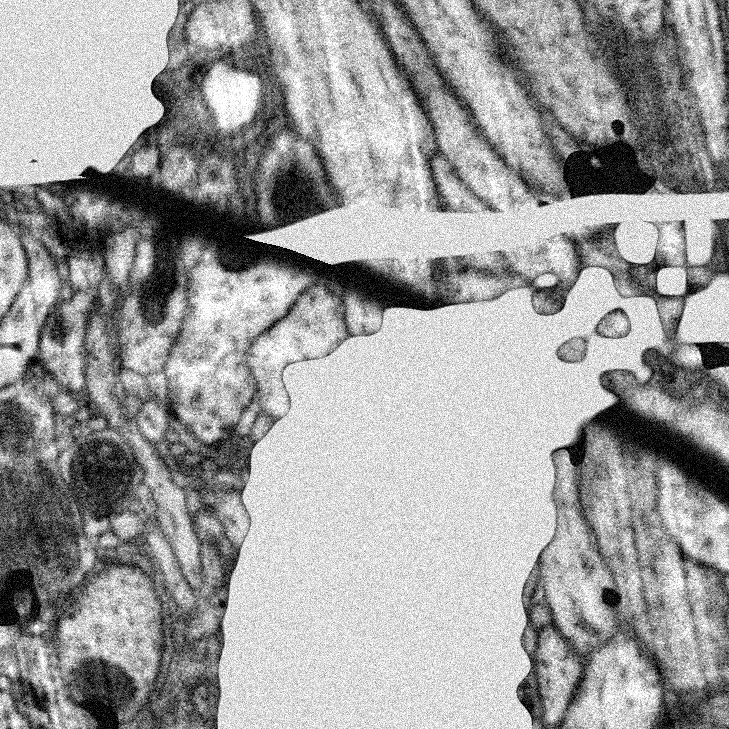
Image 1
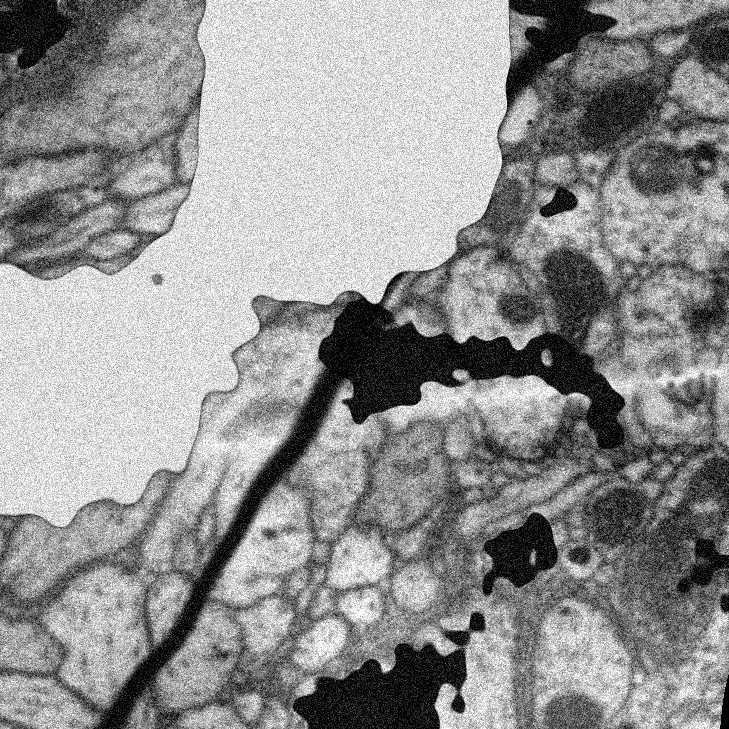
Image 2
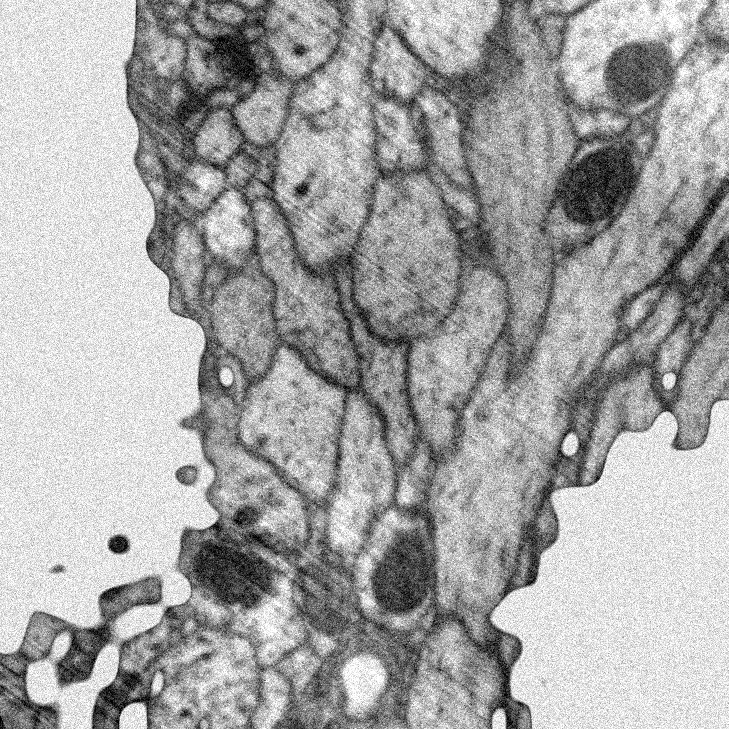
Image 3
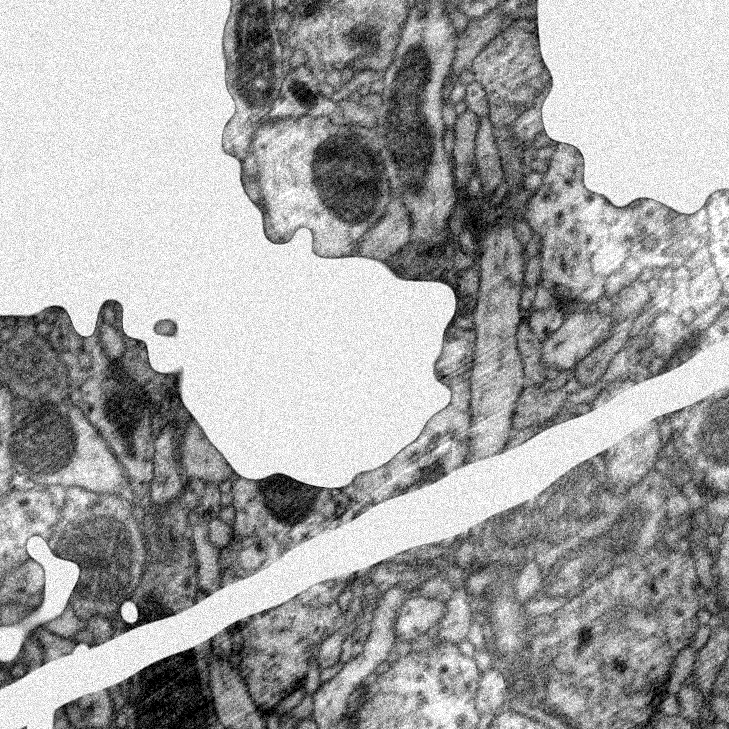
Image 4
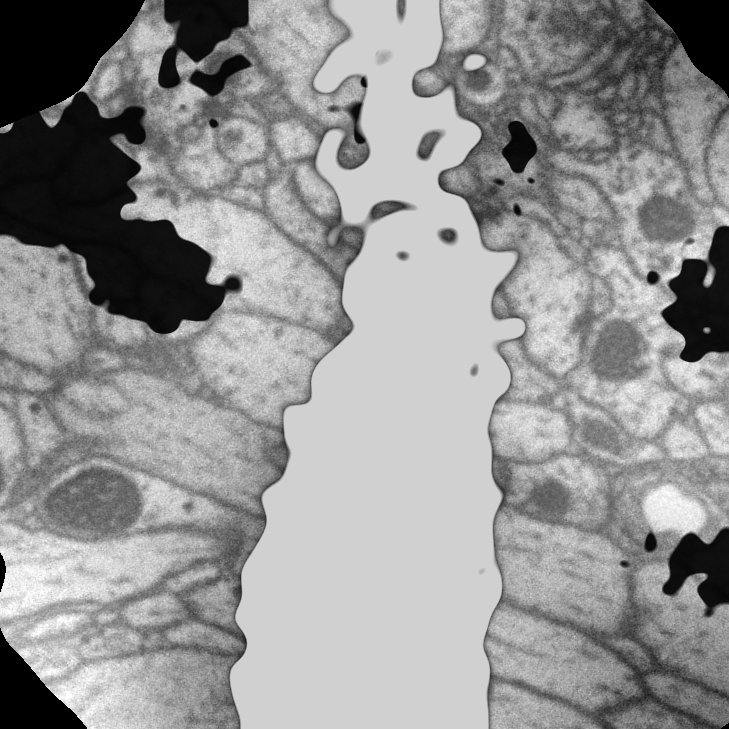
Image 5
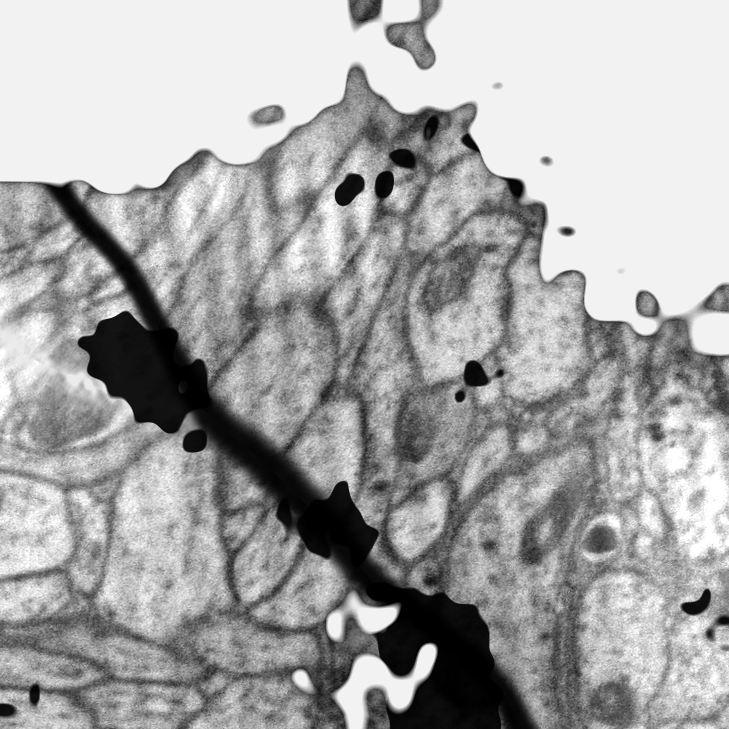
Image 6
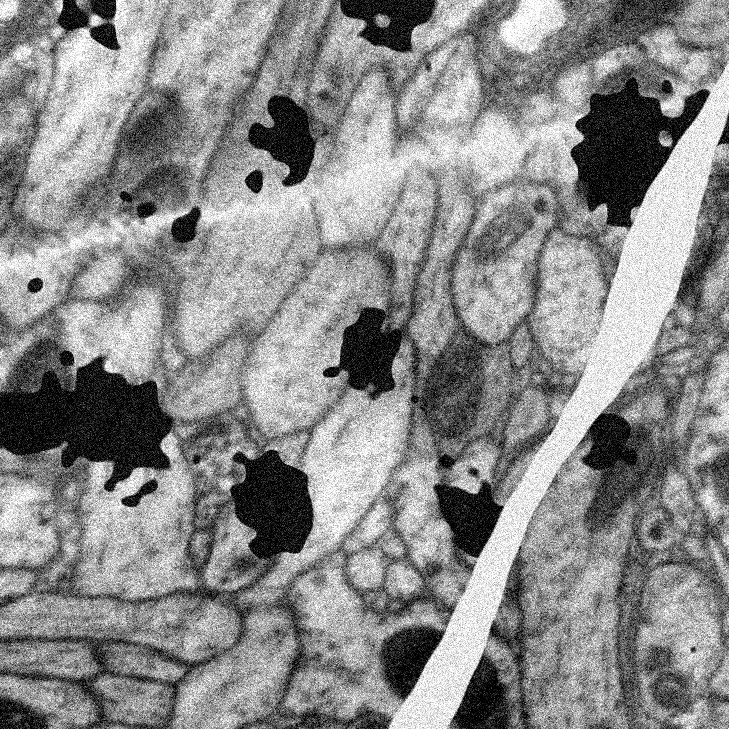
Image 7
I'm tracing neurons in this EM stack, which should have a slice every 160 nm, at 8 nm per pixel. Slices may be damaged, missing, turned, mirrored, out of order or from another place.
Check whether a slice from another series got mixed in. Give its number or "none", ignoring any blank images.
4

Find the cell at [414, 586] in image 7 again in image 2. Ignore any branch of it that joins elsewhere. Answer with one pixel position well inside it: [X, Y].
[325, 639]

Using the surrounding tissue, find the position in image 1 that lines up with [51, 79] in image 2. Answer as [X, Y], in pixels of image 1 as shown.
[720, 133]

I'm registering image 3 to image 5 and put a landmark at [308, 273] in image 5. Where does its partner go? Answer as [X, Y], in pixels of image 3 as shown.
[307, 274]

